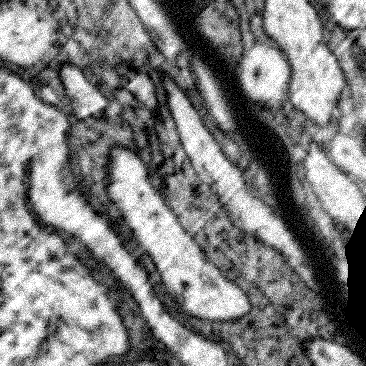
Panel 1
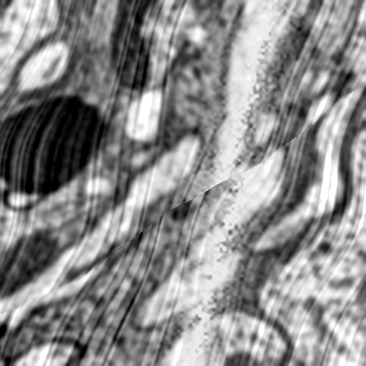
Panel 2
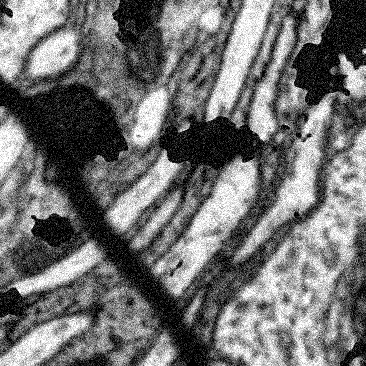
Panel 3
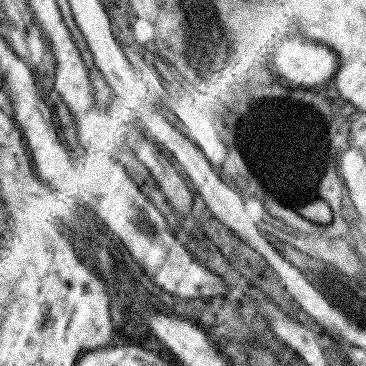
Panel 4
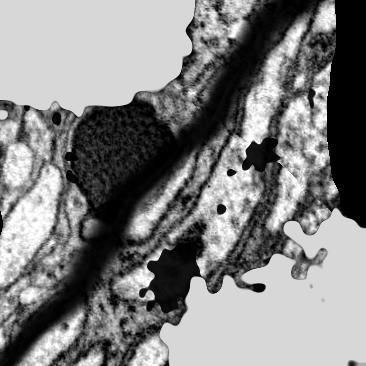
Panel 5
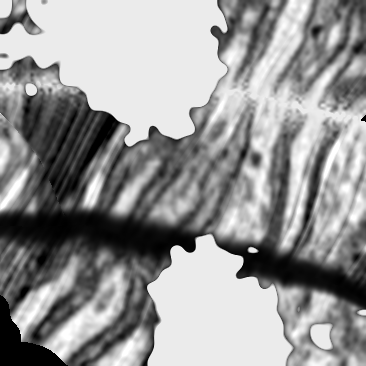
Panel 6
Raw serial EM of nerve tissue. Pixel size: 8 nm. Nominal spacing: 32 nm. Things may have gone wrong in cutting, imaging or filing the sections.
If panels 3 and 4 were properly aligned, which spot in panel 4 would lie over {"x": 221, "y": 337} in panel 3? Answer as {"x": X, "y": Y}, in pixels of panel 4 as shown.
{"x": 103, "y": 324}

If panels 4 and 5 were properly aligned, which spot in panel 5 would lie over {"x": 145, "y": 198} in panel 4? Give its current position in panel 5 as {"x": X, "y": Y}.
{"x": 184, "y": 220}

